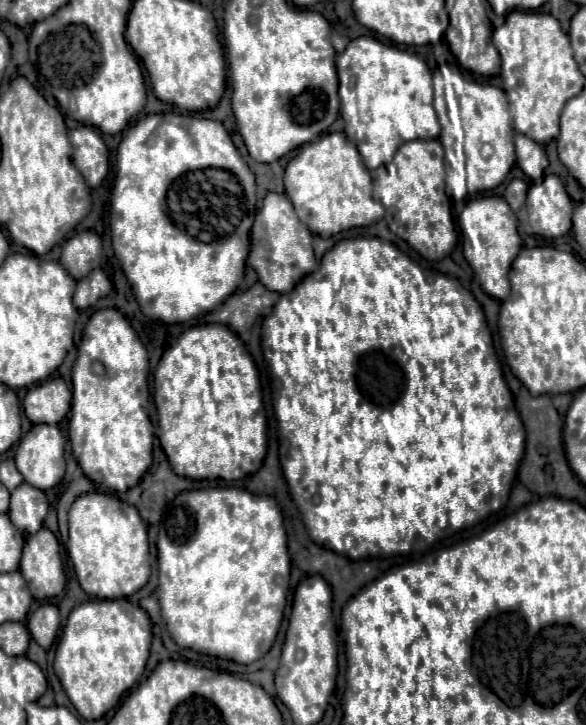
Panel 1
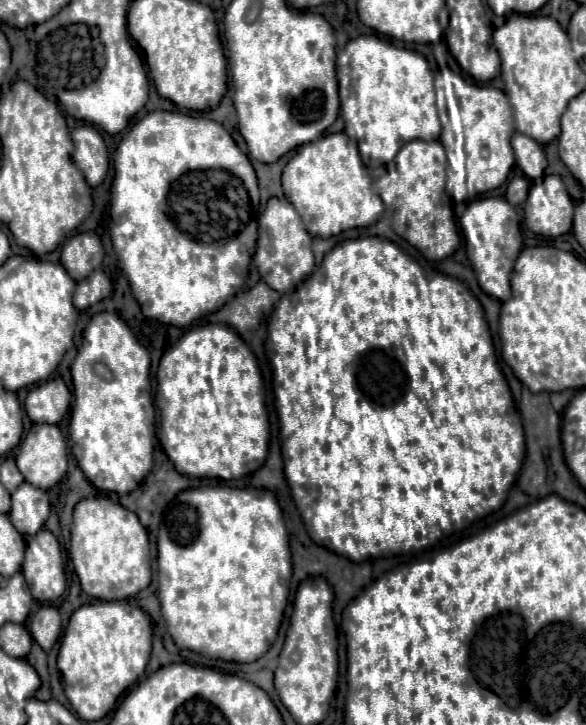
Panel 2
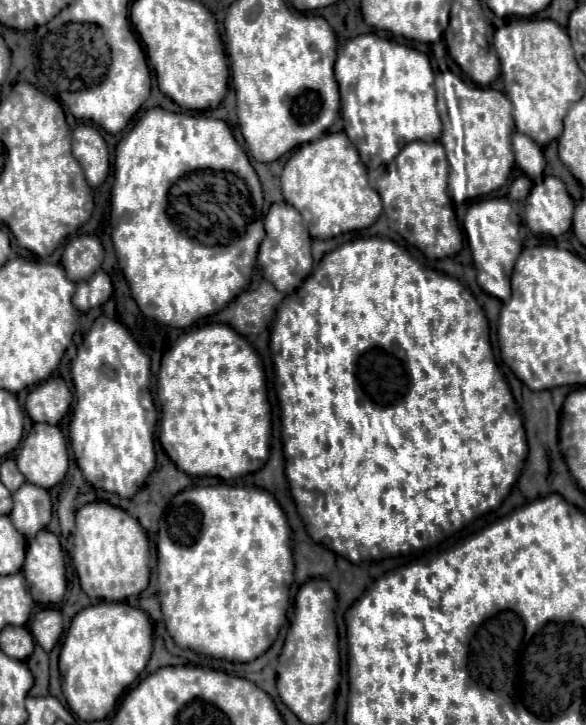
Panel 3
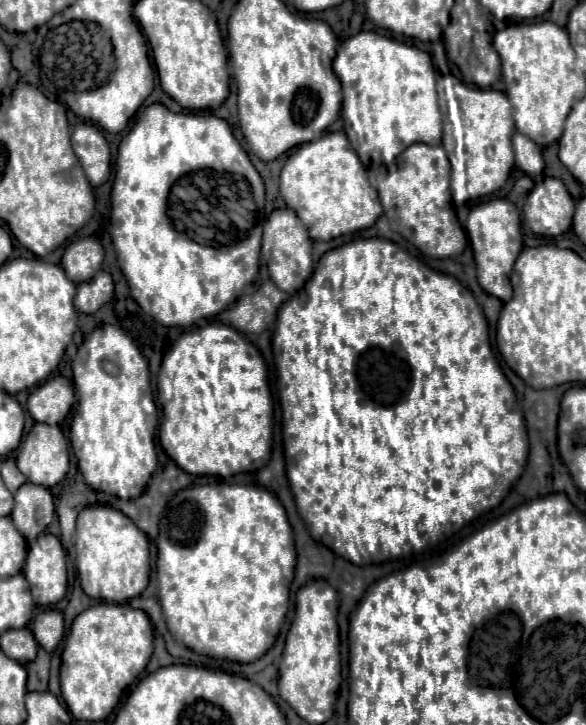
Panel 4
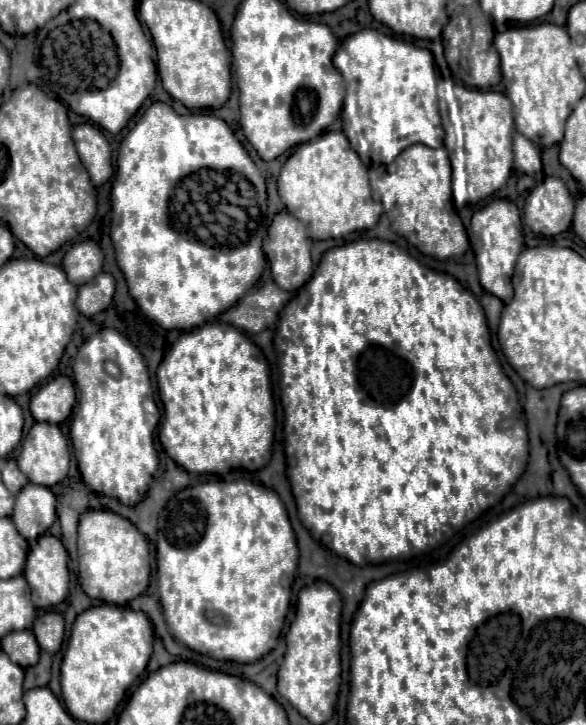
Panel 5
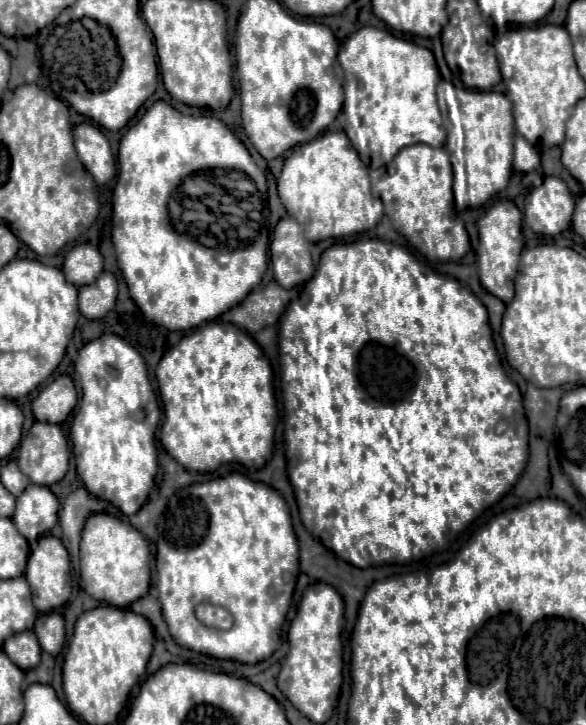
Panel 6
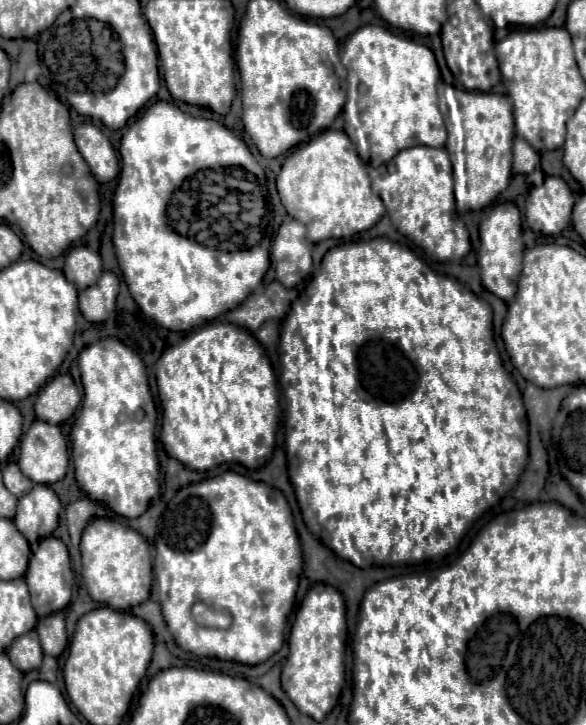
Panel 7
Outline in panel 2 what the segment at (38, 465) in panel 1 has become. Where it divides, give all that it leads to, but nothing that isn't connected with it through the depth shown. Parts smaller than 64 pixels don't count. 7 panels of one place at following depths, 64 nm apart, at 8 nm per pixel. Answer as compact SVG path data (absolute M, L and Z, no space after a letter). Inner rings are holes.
M34 424L18 446L16 466L36 488L52 488L66 474L66 440L58 426Z

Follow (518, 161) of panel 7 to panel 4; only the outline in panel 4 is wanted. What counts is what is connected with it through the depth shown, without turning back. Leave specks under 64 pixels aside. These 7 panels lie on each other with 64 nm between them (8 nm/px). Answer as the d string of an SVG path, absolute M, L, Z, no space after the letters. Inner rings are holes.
M516 132L512 138L514 144L514 154L516 154L516 166L524 170L528 176L538 176L544 170L544 160L542 160L542 148L528 140L528 136Z

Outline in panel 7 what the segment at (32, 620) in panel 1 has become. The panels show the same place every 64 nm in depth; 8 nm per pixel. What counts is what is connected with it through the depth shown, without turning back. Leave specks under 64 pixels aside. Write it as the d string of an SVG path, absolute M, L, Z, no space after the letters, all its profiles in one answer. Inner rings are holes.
M54 612L50 616L40 618L38 624L36 624L36 632L40 636L40 644L42 644L44 654L60 656L62 650L66 648L66 644L68 644L62 612Z

